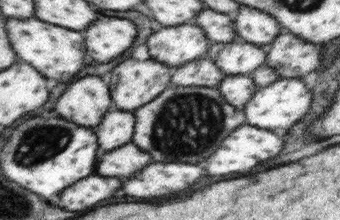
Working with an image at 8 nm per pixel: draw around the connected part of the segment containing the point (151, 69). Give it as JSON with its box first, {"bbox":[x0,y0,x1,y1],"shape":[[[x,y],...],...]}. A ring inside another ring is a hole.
{"bbox":[111,60,173,112],"shape":[[[125,60],[111,72],[115,109],[135,112],[172,84],[173,68],[155,60]]]}

